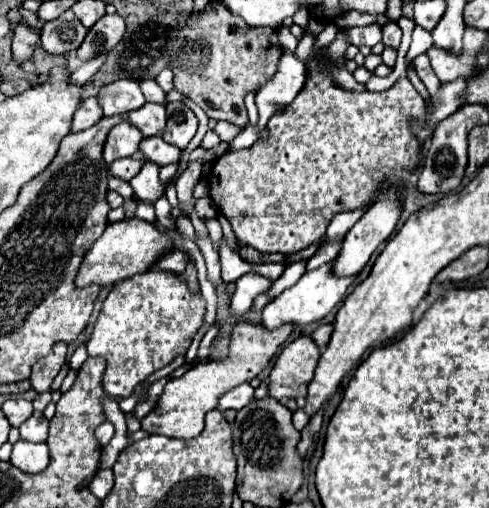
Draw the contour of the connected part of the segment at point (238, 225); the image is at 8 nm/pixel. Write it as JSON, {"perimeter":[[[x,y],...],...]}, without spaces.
{"perimeter":[[[339,28],[335,40],[327,44],[319,56],[307,58],[305,88],[285,110],[271,116],[267,136],[257,140],[251,148],[227,150],[213,160],[207,176],[211,200],[229,220],[239,246],[251,246],[259,252],[299,252],[321,240],[329,220],[337,212],[351,212],[373,204],[383,182],[395,186],[409,178],[419,166],[423,146],[417,136],[411,136],[411,120],[423,120],[423,112],[427,112],[425,100],[407,76],[399,78],[385,92],[355,92],[339,86],[325,66],[343,66],[349,44],[345,28]]]}

